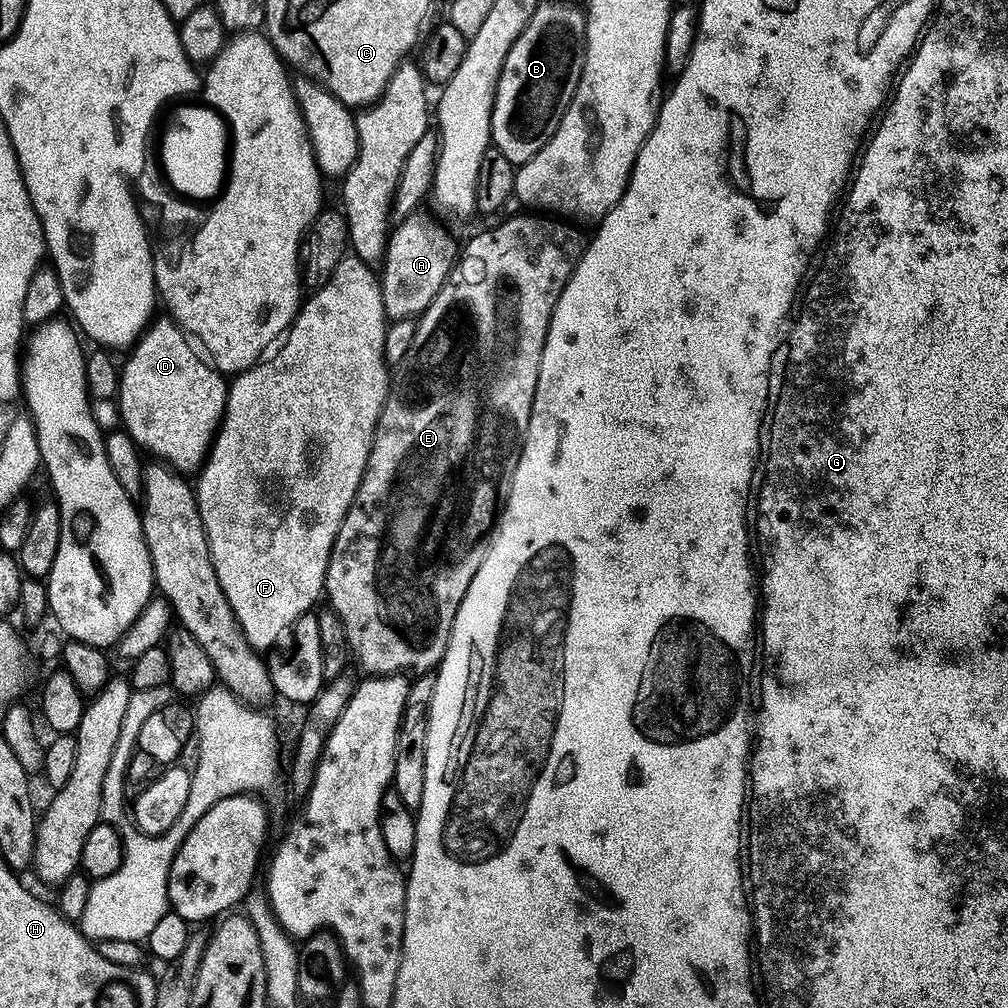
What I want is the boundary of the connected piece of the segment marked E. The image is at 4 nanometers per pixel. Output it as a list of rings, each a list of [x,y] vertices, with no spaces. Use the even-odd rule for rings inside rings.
[[[519,214],[501,219],[500,222],[501,224],[469,238],[468,245],[462,248],[462,255],[448,271],[447,282],[415,321],[414,342],[391,377],[388,397],[376,423],[376,433],[372,439],[372,449],[368,455],[366,470],[362,474],[362,482],[350,502],[350,510],[346,510],[346,518],[342,518],[342,526],[330,550],[323,595],[326,600],[328,596],[327,607],[342,622],[351,659],[369,677],[428,674],[444,659],[444,649],[448,636],[452,633],[452,620],[456,617],[465,589],[463,583],[448,584],[456,576],[456,568],[452,563],[455,560],[463,561],[467,557],[470,542],[476,540],[476,532],[471,532],[470,529],[472,524],[480,524],[480,520],[470,519],[471,516],[476,516],[470,502],[472,472],[488,472],[488,484],[500,484],[500,480],[508,476],[508,468],[516,468],[520,457],[520,453],[516,451],[516,428],[520,428],[520,432],[524,434],[528,429],[550,318],[566,282],[572,277],[572,269],[578,266],[586,247],[586,236],[578,229],[571,228],[576,226],[560,218],[549,218],[544,214]]]

